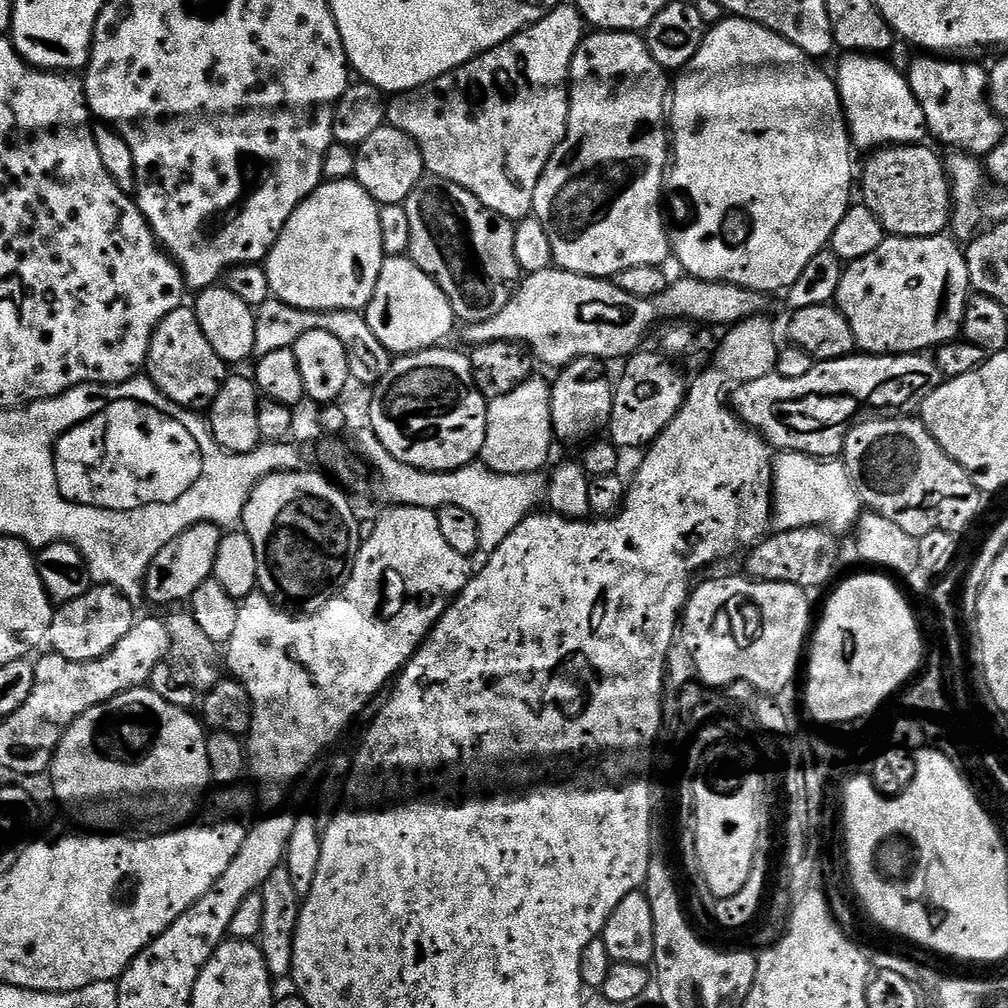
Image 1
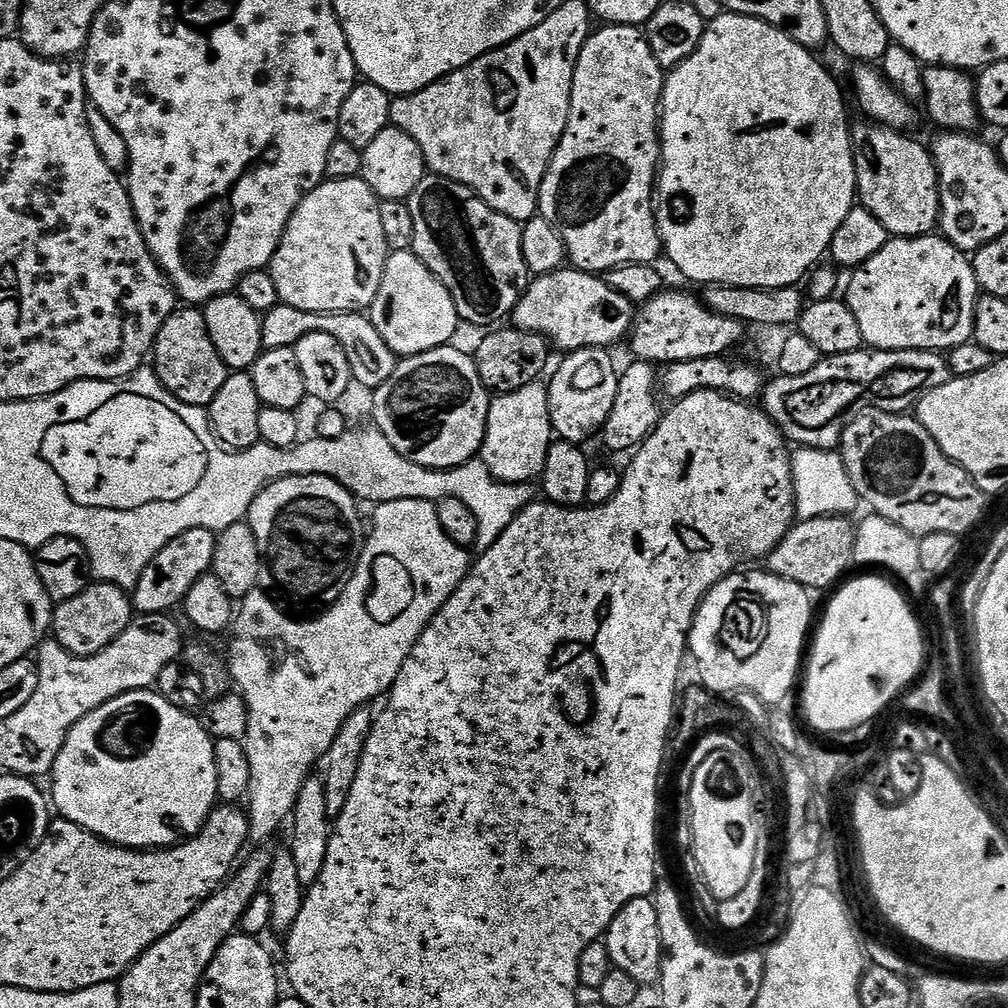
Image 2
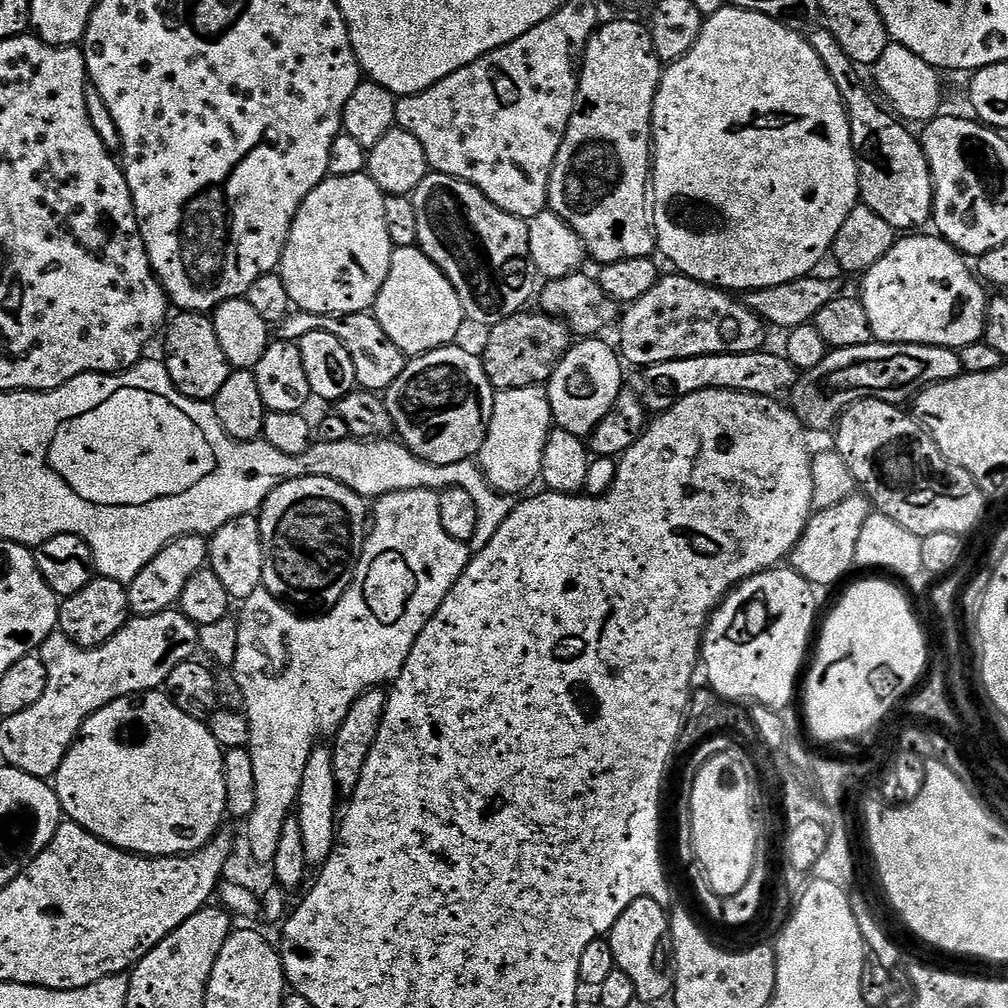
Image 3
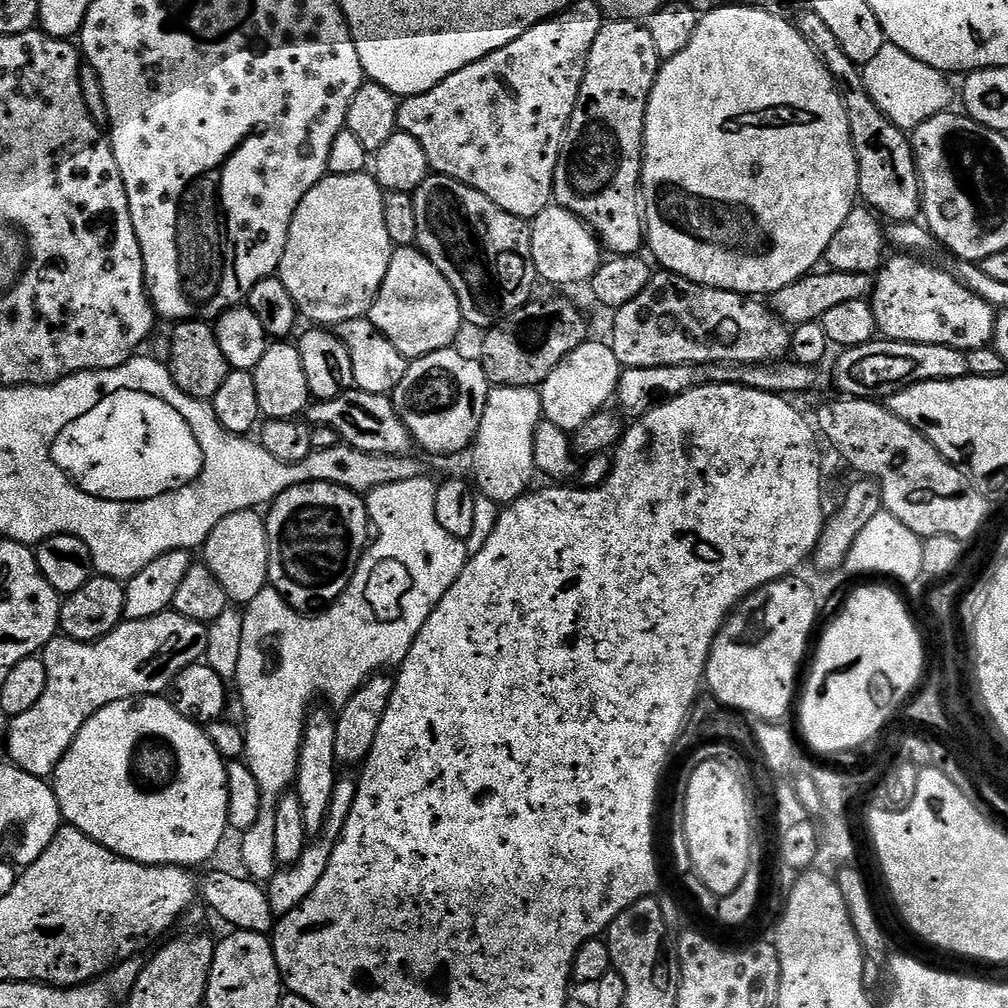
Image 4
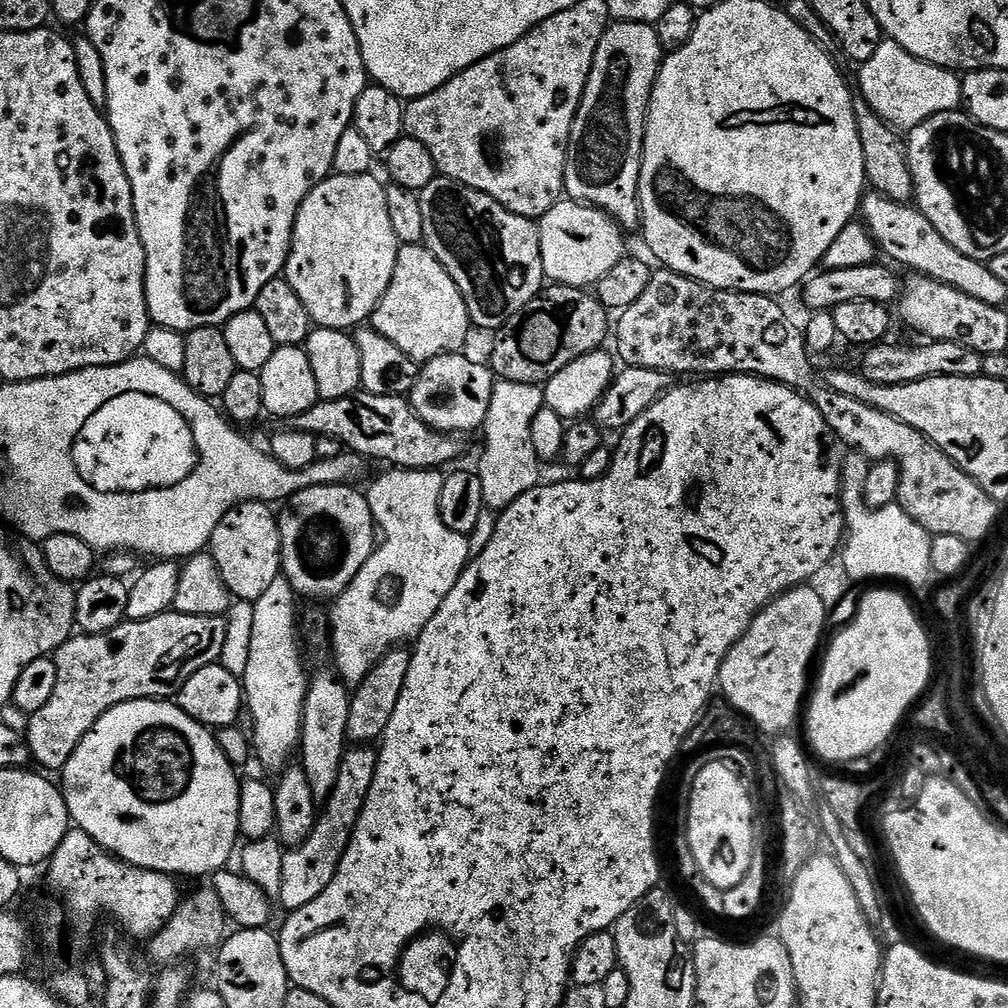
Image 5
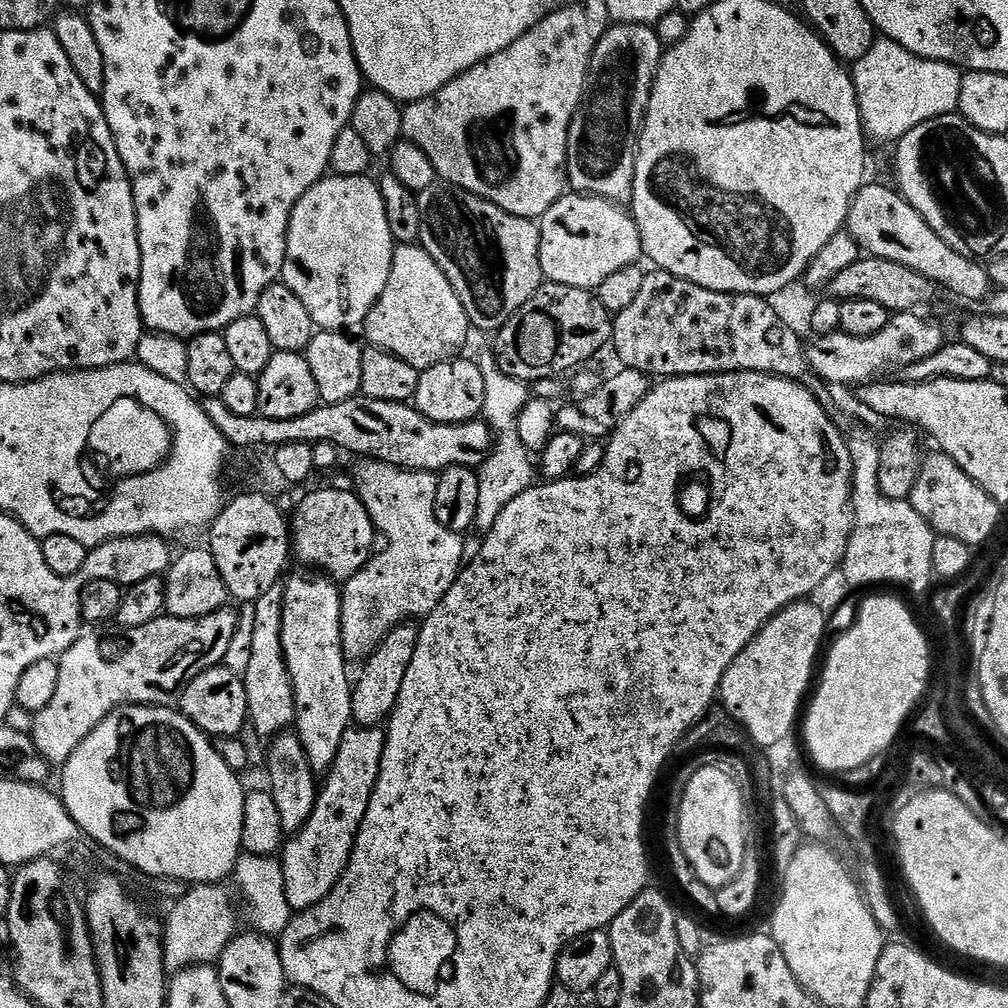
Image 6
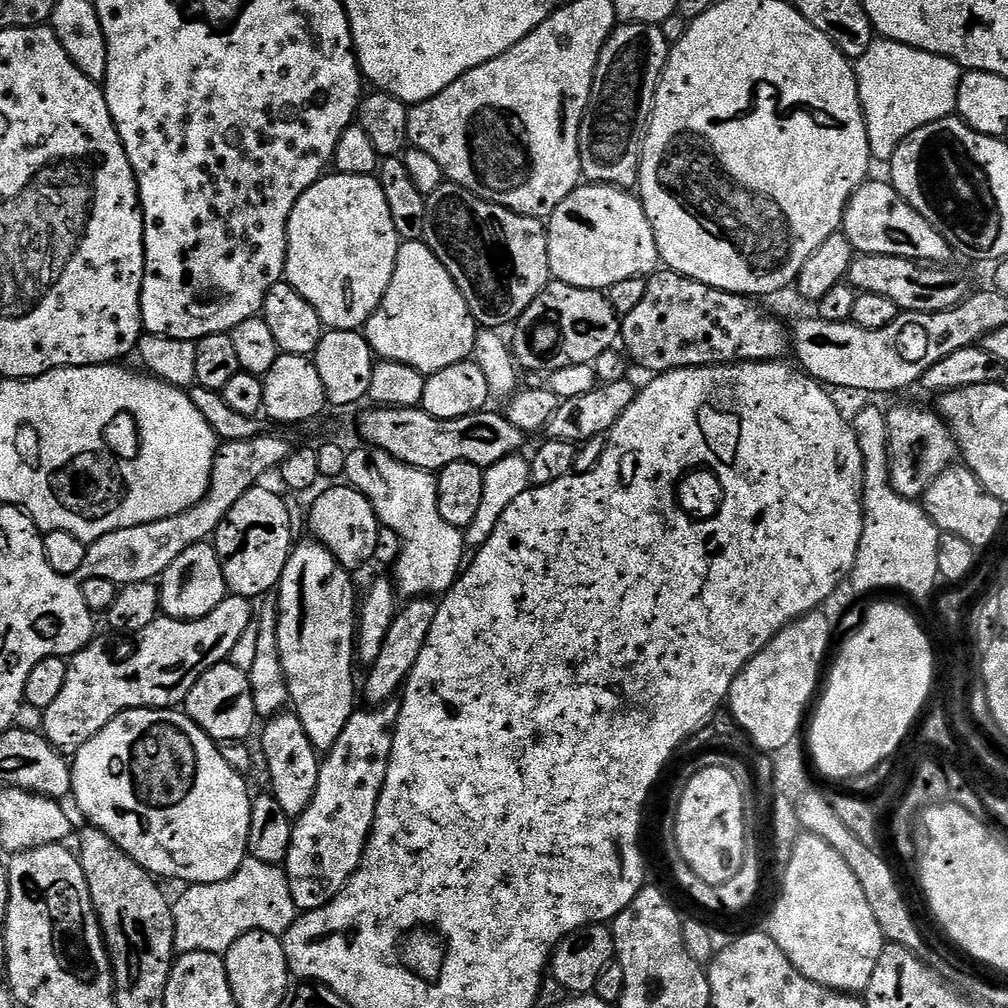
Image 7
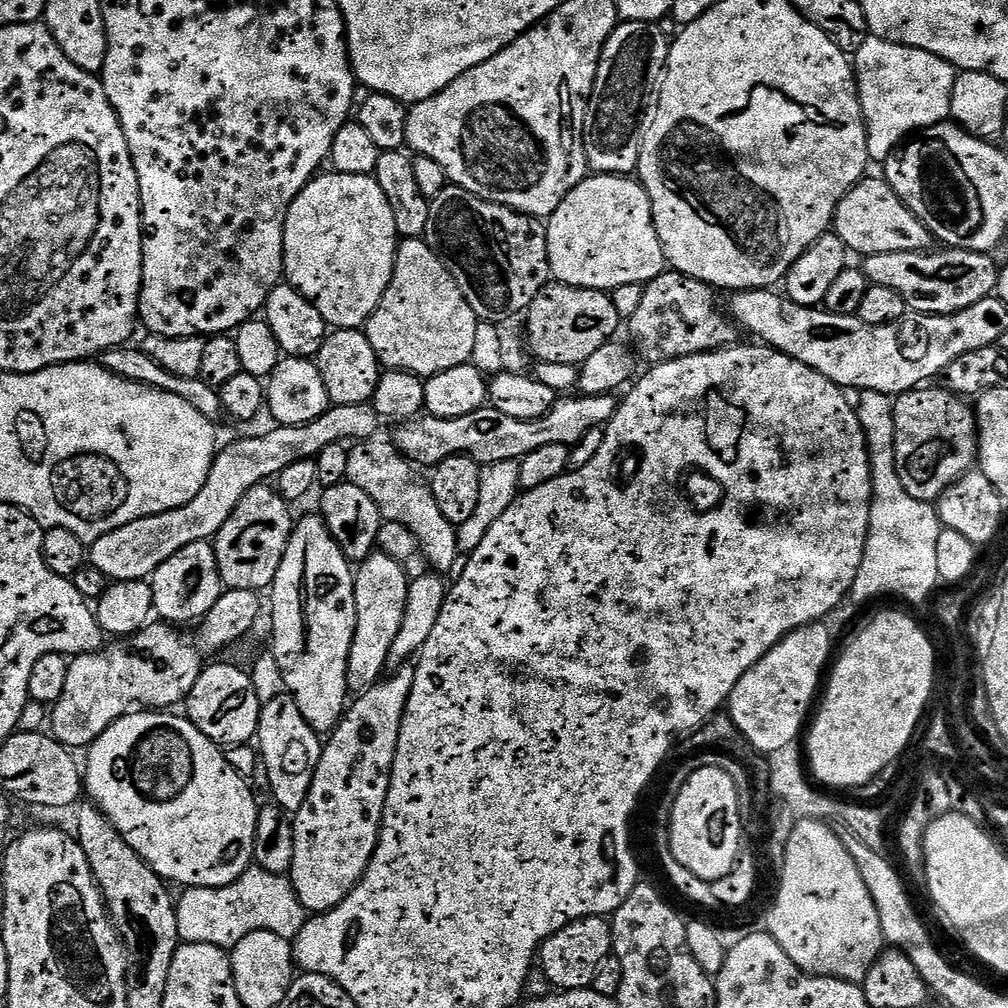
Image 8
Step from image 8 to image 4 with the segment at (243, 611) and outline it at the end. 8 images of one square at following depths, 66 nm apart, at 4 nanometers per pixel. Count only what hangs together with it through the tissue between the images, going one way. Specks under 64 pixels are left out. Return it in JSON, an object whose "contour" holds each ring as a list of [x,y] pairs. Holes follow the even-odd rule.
{"contour":[[[175,610],[145,620],[124,620],[113,632],[106,634],[101,640],[95,640],[92,644],[71,640],[69,636],[58,634],[42,650],[48,679],[42,698],[38,698],[38,703],[30,706],[26,714],[11,717],[9,724],[12,725],[8,728],[7,759],[30,775],[51,777],[64,755],[70,750],[74,738],[90,717],[114,702],[167,693],[182,671],[191,664],[199,664],[205,659],[207,634],[208,629],[205,625],[186,618]]]}

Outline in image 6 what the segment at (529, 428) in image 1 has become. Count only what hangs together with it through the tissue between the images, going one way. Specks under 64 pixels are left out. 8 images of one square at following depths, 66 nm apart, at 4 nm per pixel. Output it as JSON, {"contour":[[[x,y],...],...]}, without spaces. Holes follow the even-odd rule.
{"contour":[[[495,362],[481,363],[480,372],[486,382],[482,416],[494,433],[492,452],[488,455],[488,461],[481,464],[478,469],[480,481],[478,482],[476,528],[486,534],[494,526],[498,514],[502,514],[502,510],[506,510],[506,506],[510,506],[514,498],[518,498],[528,488],[533,487],[534,456],[528,451],[518,432],[518,418],[530,399],[529,385],[523,380],[507,376]]]}

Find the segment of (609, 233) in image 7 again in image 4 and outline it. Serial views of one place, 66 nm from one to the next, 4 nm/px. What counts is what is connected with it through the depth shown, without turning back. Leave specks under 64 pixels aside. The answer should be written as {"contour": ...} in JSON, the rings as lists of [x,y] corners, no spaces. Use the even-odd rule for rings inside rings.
{"contour":[[[559,206],[542,210],[530,224],[532,230],[532,257],[536,275],[548,284],[584,284],[600,269],[602,245],[595,232],[581,222],[573,212]]]}

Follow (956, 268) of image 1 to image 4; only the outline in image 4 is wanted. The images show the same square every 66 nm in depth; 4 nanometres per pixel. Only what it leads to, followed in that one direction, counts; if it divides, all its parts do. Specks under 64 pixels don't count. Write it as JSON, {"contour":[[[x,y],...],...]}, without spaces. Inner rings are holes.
{"contour":[[[916,254],[885,259],[874,276],[870,303],[881,337],[907,344],[948,344],[963,353],[991,345],[996,312],[975,296],[951,271],[943,272]]]}

